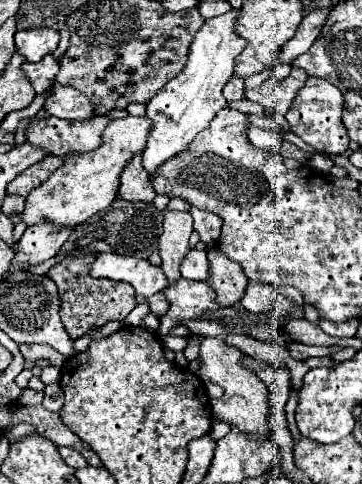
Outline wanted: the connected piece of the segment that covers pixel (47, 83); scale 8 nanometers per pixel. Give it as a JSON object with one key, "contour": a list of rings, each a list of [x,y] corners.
{"contour":[[[44,56],[44,60],[40,60],[36,64],[26,62],[22,66],[22,70],[28,74],[28,78],[30,78],[36,94],[42,94],[42,92],[46,92],[52,86],[54,76],[60,70],[60,64],[52,56]]]}

